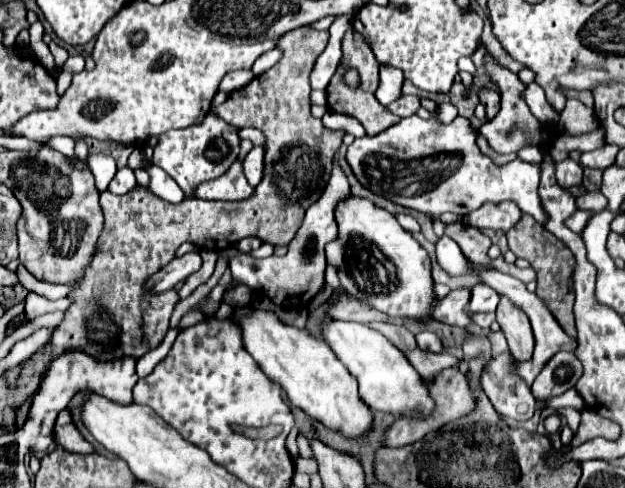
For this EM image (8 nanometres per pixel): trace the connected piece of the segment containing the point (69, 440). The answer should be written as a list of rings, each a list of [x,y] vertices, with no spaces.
[[[66,409],[58,415],[58,419],[56,419],[56,431],[54,433],[58,437],[60,447],[64,447],[66,451],[80,453],[80,455],[88,455],[88,453],[94,451],[92,445],[80,435],[80,431],[72,423],[72,417],[70,417],[70,413]]]

